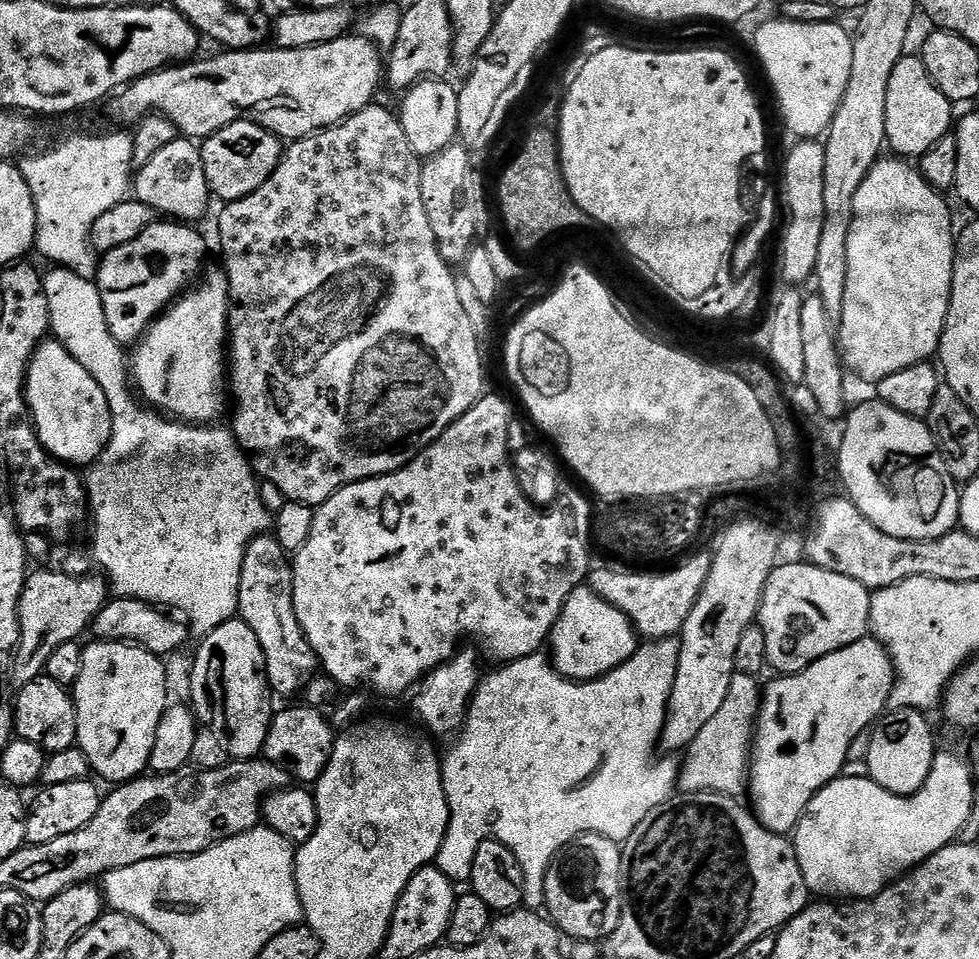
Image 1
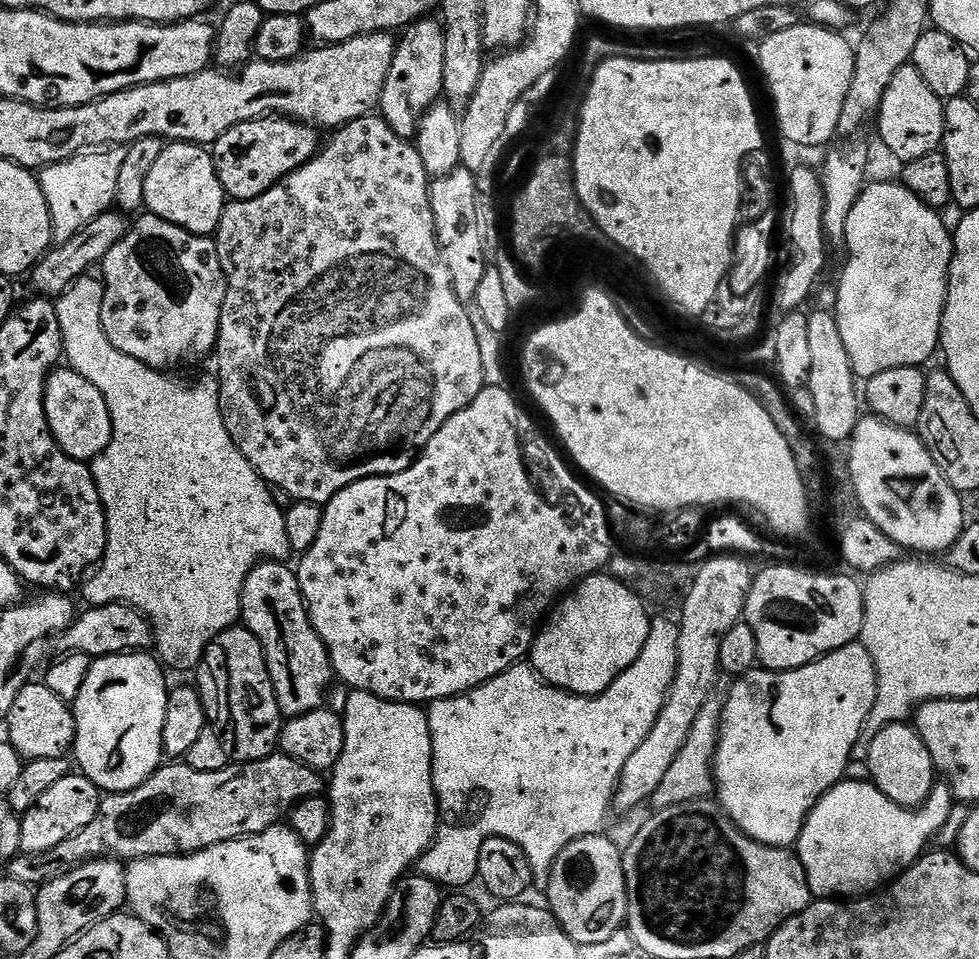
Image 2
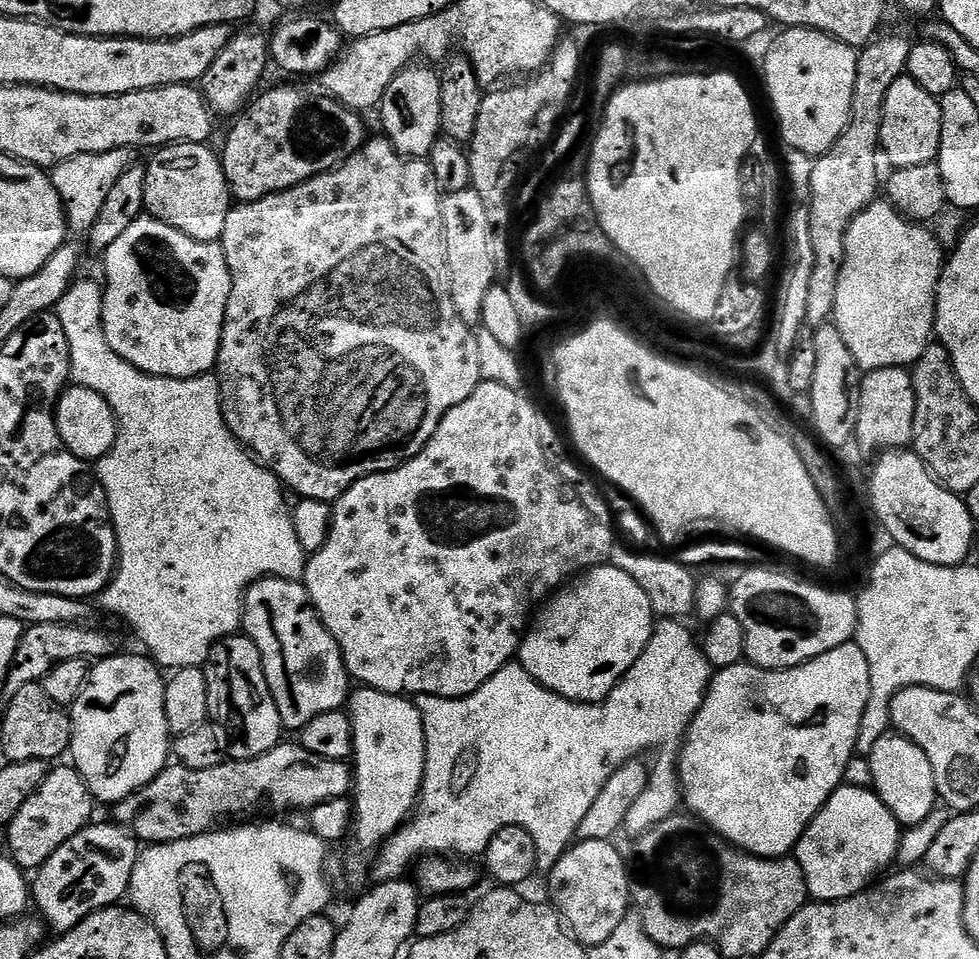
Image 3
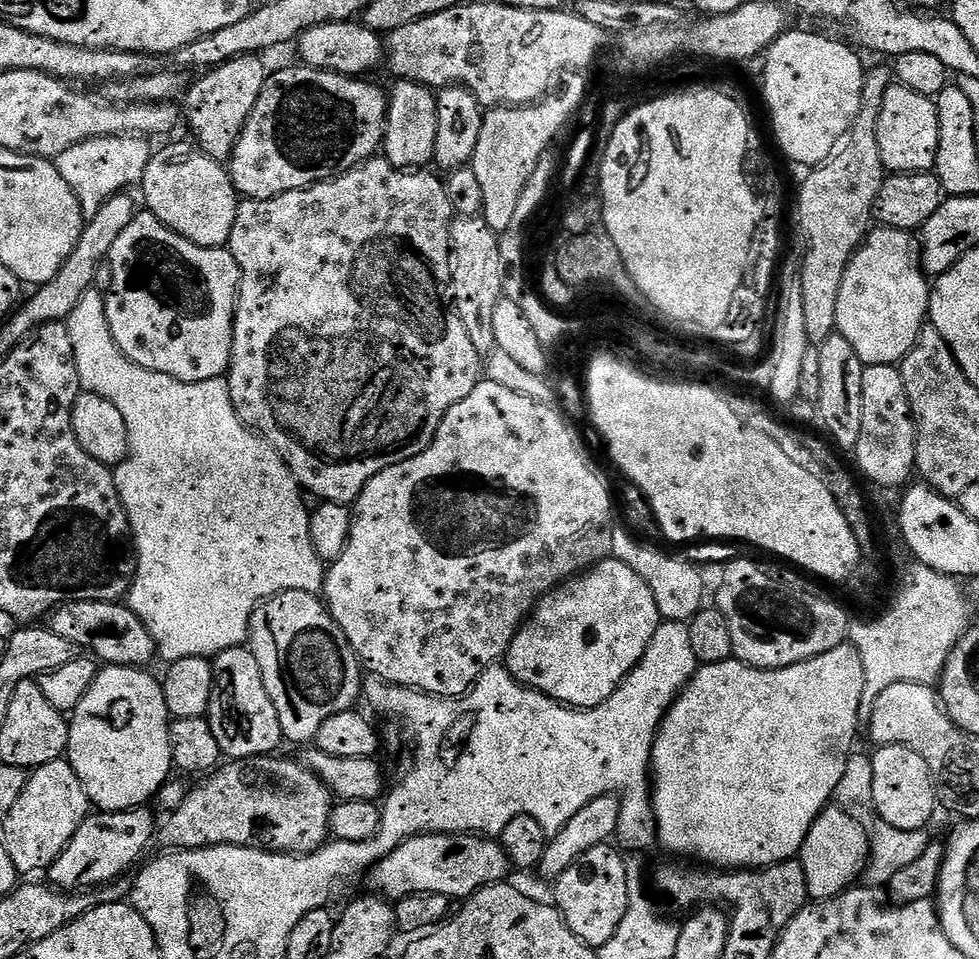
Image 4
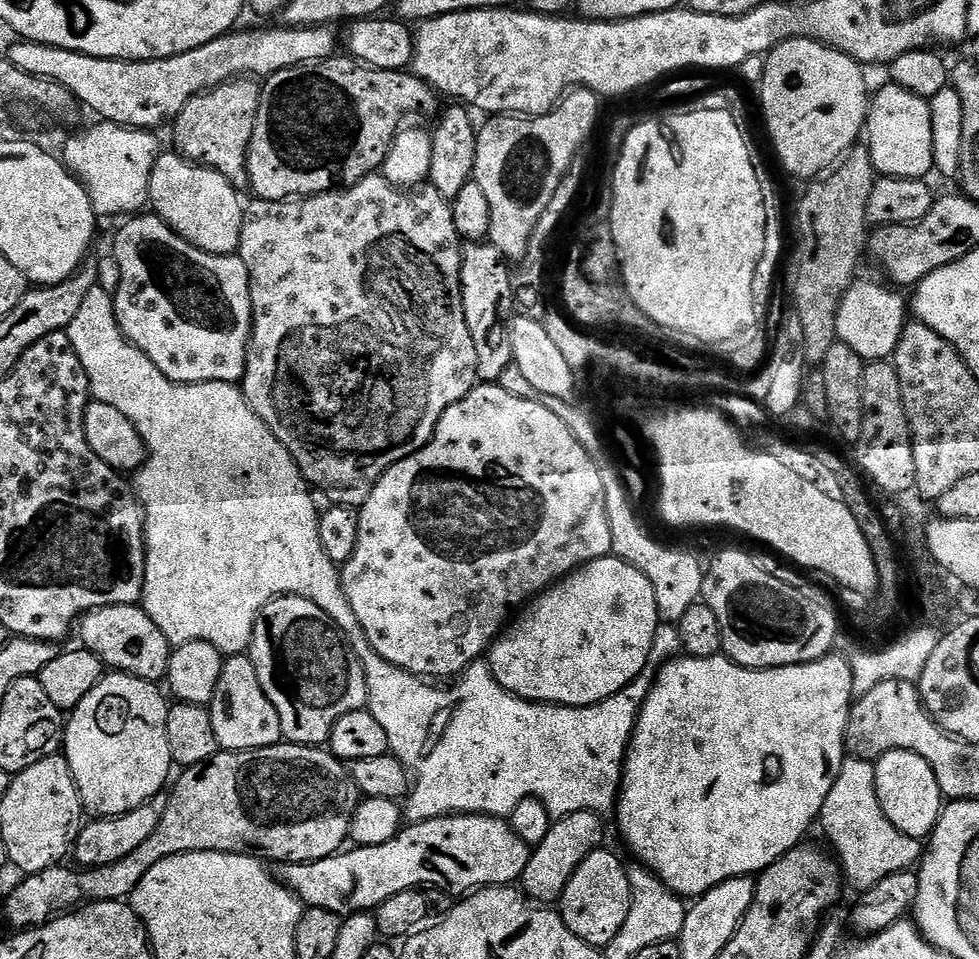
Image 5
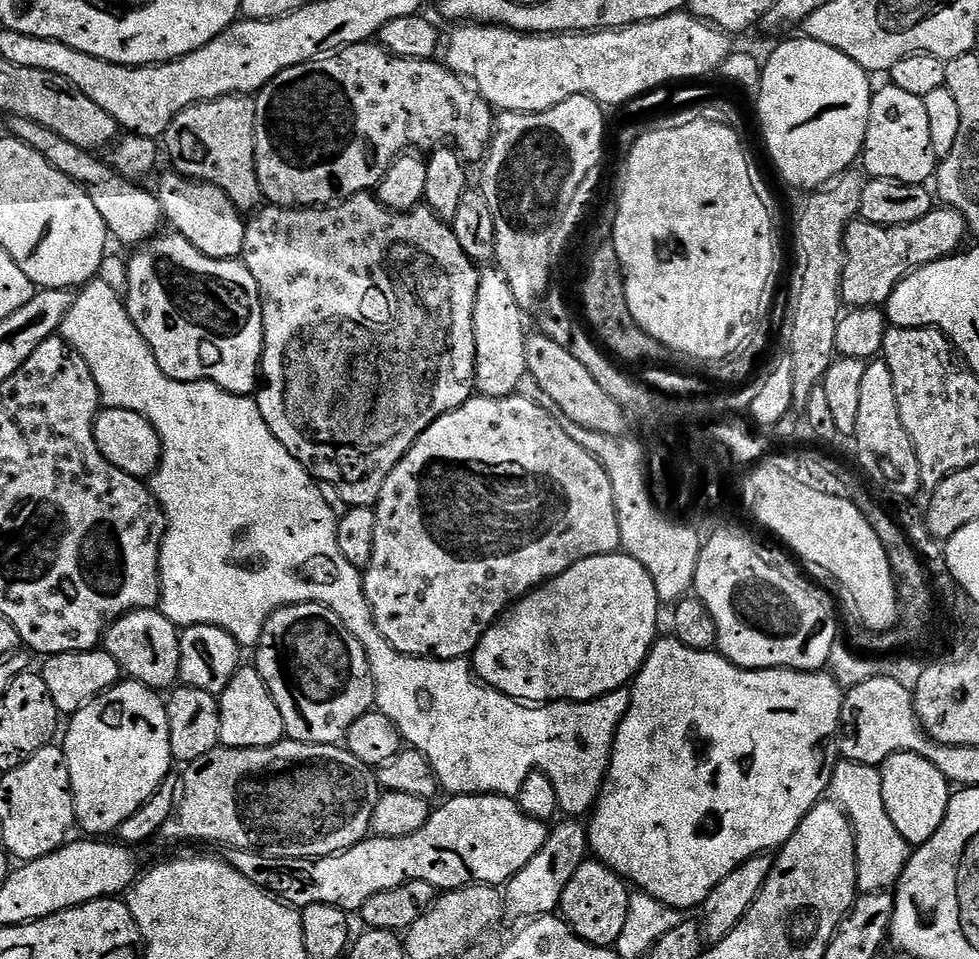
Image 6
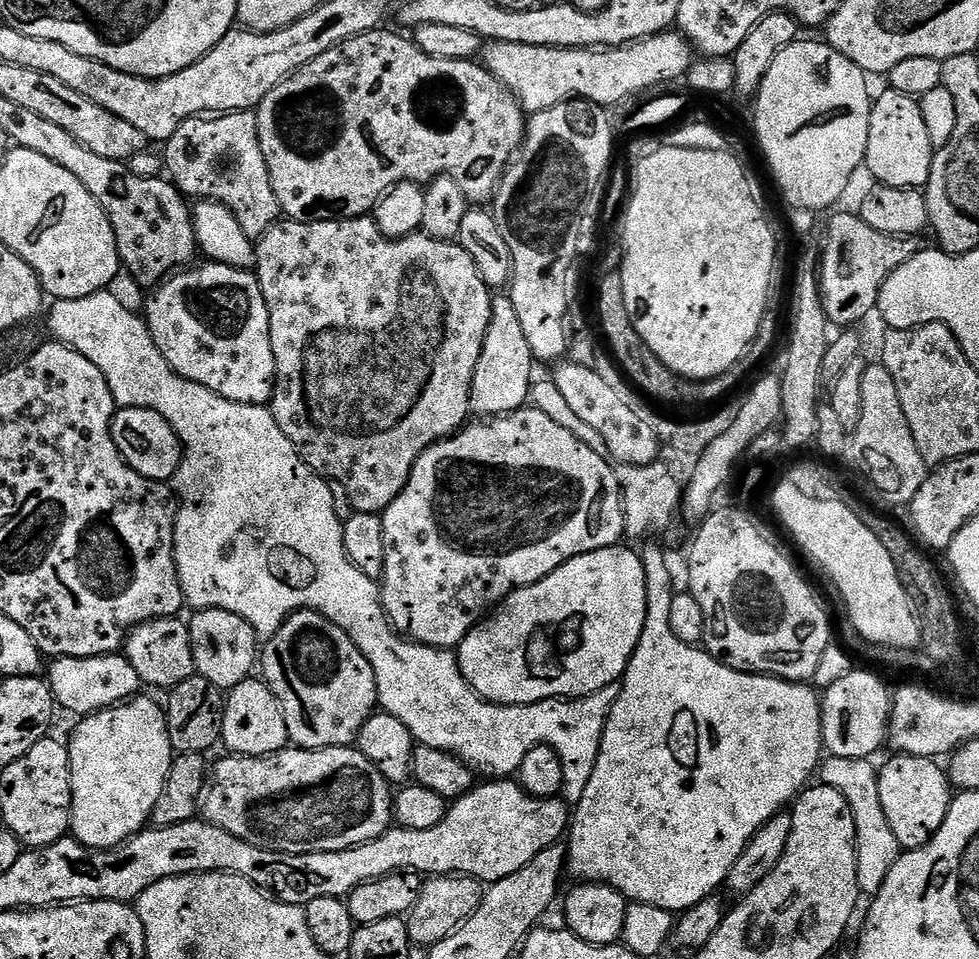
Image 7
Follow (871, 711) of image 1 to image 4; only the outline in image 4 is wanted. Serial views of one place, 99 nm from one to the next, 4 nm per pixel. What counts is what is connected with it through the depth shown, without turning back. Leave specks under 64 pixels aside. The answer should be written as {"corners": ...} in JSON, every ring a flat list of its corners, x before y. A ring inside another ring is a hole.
{"corners":[[845,642,845,643,843,643,843,644,839,644,839,646,837,646,837,647,836,647,836,648,835,648,835,649,834,649,834,650,826,650,826,654,822,654,822,655,821,655,821,656,815,656,815,657,814,657,814,658,810,658,810,659,809,659,809,660,804,660,804,661,802,661,802,663,800,663,800,664,795,664,795,665,794,665,794,666,790,666,790,667,789,667,789,668,752,668,752,667,751,667,751,666,749,666,749,664,744,664,744,663,742,663,742,661,740,661,740,660,738,660,738,659,735,659,735,658,733,658,733,659,730,659,730,660,727,660,727,661,726,661,726,662,718,662,718,663,717,663,717,664,706,664,706,665,703,665,703,666,700,666,700,667,697,667,697,669,696,669,696,673,695,673,695,674,694,674,694,675,692,675,692,681,691,681,691,682,690,682,690,683,688,683,688,684,685,684,685,686,684,686,684,688,683,688,683,689,682,689,682,690,681,690,681,692,680,692,680,694,679,694,679,696,677,696,677,698,676,698,676,701,674,701,674,702,673,702,673,703,672,703,672,705,671,705,671,706,669,706,669,708,668,708,668,711,667,711,667,712,665,712,665,713,664,713,664,719,663,719,663,720,661,720,661,721,660,721,660,729,659,729,659,730,658,730,658,731,656,731,656,741,655,741,655,742,654,742,654,746,653,746,653,747,652,747,652,762,651,762,651,765,650,765,650,785,651,785,651,787,652,787,652,810,653,810,653,812,655,812,655,814,656,814,656,835,657,835,657,837,658,837,658,840,659,840,659,843,660,843,660,844,661,844,661,845,663,845,663,844,665,844,665,846,666,846,666,847,668,847,668,848,669,848,669,850,670,850,670,851,672,851,672,852,673,852,673,854,674,854,674,855,676,855,676,856,673,856,673,857,676,857,676,858,688,858,688,857,684,857,684,856,693,856,693,858,694,858,694,859,696,859,696,860,693,860,693,861,696,861,696,862,699,862,699,863,700,863,700,864,701,864,701,865,704,865,704,866,711,866,711,867,712,867,712,868,713,868,713,869,716,869,716,870,763,870,763,869,765,869,765,868,767,868,767,867,768,867,768,865,770,865,770,864,780,864,780,863,782,863,782,862,783,862,783,861,784,861,784,860,790,860,790,859,793,859,793,857,795,857,795,856,796,856,796,855,797,855,797,853,799,853,799,851,800,851,800,847,801,847,801,846,802,846,802,845,803,845,803,844,804,844,804,843,805,843,805,842,806,842,806,834,810,834,810,826,814,826,814,822,815,822,815,821,816,821,816,820,817,820,817,819,818,819,818,817,819,817,819,816,820,816,820,814,821,814,821,812,823,812,823,811,824,811,824,809,825,809,825,808,827,808,827,807,829,807,829,804,830,804,830,801,831,801,831,800,832,800,832,799,833,799,833,797,835,797,835,794,836,794,836,787,837,787,837,786,838,786,838,782,842,782,842,774,843,774,843,773,844,773,844,772,845,772,845,771,846,771,846,762,847,762,847,761,848,761,848,758,849,758,849,756,851,756,851,755,853,755,853,752,854,752,854,748,852,748,852,743,854,743,854,742,855,742,855,740,856,740,856,727,858,727,858,726,859,726,859,724,860,724,860,704,861,704,861,705,863,705,863,704,864,704,864,703,865,703,865,699,864,699,864,671,863,671,863,670,862,670,862,658,861,658,861,657,860,657,860,655,859,655,859,654,858,654,858,650,857,650,857,649,856,649,856,647,854,647,854,645,853,645,853,644,851,644,851,643,850,643,850,642]]}

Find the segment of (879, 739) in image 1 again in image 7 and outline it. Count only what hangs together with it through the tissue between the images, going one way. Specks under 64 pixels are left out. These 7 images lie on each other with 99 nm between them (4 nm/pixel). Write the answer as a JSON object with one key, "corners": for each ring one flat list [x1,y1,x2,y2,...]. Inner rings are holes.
{"corners":[[903,754,891,758,893,760,878,772,878,794,882,798,882,810,886,810,886,822,890,822,890,830,894,830,894,838,898,838,901,849,921,848,942,826,953,802,950,781,935,759]]}

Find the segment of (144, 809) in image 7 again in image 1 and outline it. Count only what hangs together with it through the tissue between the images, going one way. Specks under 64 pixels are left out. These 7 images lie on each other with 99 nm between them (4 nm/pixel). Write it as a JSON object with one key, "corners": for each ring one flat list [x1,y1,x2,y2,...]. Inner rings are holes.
{"corners":[[101,640,84,648,82,674,78,674,74,685,78,714,76,744,86,754,93,773,109,780,109,785,119,786,145,775,150,762,150,750,154,750,154,734,158,730,158,722,162,722,162,714,170,707,168,676,164,673,164,664,161,657,135,644,114,644,110,640]]}

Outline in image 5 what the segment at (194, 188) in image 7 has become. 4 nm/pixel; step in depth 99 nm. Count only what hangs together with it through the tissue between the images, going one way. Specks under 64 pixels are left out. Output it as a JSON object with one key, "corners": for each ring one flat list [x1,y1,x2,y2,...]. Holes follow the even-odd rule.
{"corners":[[237,78,195,96,174,117,172,140,175,151,189,164,213,168,238,190,249,187,248,147,258,118,261,85,252,78]]}

